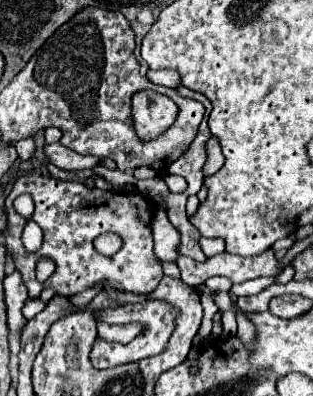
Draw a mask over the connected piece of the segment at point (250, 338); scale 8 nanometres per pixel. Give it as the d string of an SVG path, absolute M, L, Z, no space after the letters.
M236 309L236 321L238 321L238 335L240 335L240 341L248 347L254 345L254 337L256 337L256 327L246 319L246 313Z

